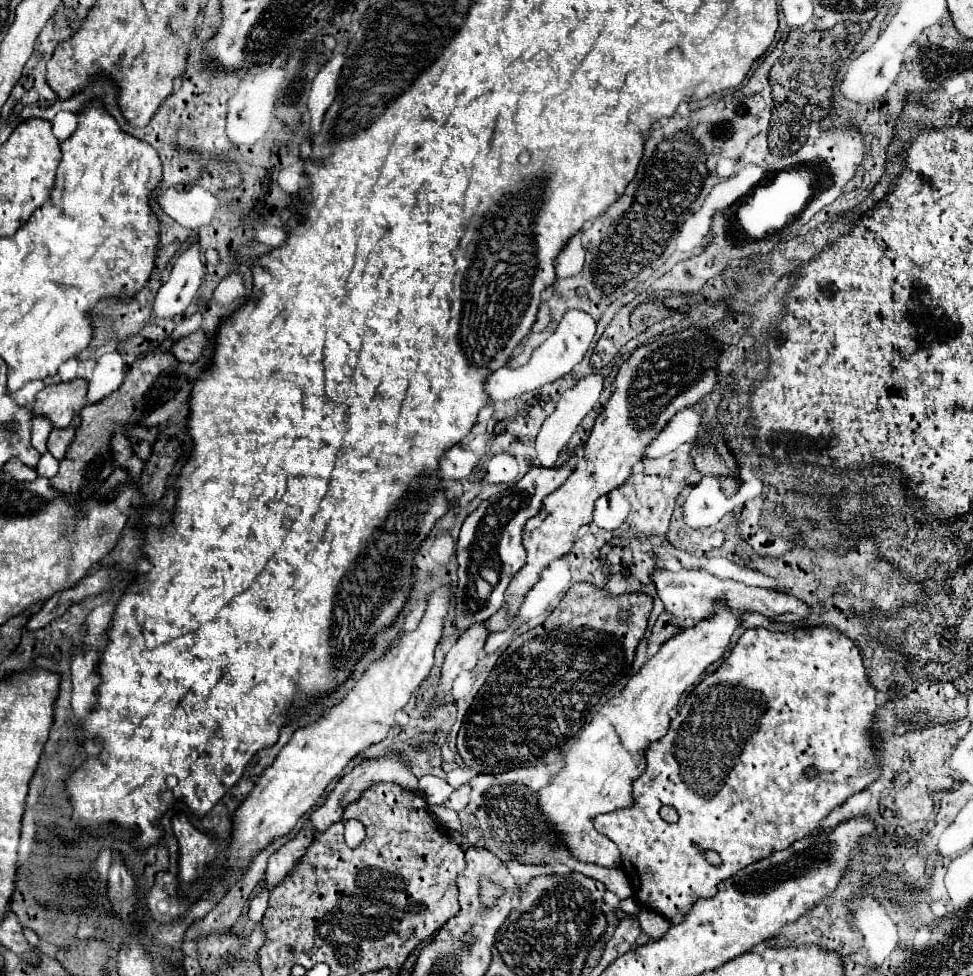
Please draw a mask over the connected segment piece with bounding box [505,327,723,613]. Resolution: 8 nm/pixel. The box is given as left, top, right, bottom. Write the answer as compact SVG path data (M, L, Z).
M687 327L679 333L661 335L655 341L637 347L619 367L615 391L595 421L581 463L577 463L577 469L561 489L545 497L543 511L525 525L523 547L527 551L527 563L515 573L505 591L511 613L519 611L523 595L539 581L541 571L553 559L571 551L575 531L593 519L595 501L601 495L619 489L627 477L633 475L633 467L643 461L647 447L679 411L693 407L715 389L719 381L717 361L721 355L723 349L703 327Z

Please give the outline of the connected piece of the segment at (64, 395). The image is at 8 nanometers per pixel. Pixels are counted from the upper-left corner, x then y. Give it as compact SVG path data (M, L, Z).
M81 377L57 385L47 385L37 395L33 403L33 413L47 415L53 421L53 427L69 427L73 417L85 405L89 405L87 389L89 383Z

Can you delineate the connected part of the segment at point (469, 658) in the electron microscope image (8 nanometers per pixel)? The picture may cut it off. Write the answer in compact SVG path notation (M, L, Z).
M485 621L473 623L469 629L465 629L465 633L461 633L461 637L455 641L455 645L447 651L445 661L443 661L443 669L441 669L441 687L439 687L441 701L453 699L451 697L453 679L463 669L473 669L477 665L479 653L483 651L489 635L491 635L491 631L487 629Z

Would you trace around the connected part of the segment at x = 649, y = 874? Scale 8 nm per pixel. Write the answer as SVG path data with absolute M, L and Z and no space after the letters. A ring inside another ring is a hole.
M763 627L757 629L747 629L741 639L737 641L737 645L733 647L731 655L721 663L721 667L705 677L689 695L689 699L683 703L683 707L679 709L677 717L673 717L671 721L671 729L669 733L661 739L655 741L649 747L647 753L647 769L641 777L637 777L637 781L633 781L633 805L629 809L615 809L613 813L607 815L597 815L593 819L595 829L603 835L607 835L621 851L621 867L627 873L633 889L635 889L635 897L641 905L661 913L667 921L671 921L673 925L681 923L689 909L693 907L693 901L699 899L709 899L717 893L717 885L731 877L733 873L737 873L739 869L751 865L753 861L759 861L763 857L769 857L773 851L781 851L787 849L791 843L795 843L797 839L809 835L813 829L817 829L817 825L839 805L843 805L851 795L863 791L865 787L869 787L883 771L883 765L877 761L877 731L873 729L875 723L875 711L877 711L877 703L875 703L875 687L869 681L867 669L863 665L861 653L857 649L857 645L843 633L839 633L837 629L831 627L811 627L811 629L797 629L797 631L769 631ZM807 767L815 767L819 771L817 777L805 777L805 769ZM663 805L671 805L675 807L679 821L677 823L667 823L661 819L659 809ZM703 849L713 849L721 855L721 865L713 867L705 861Z

